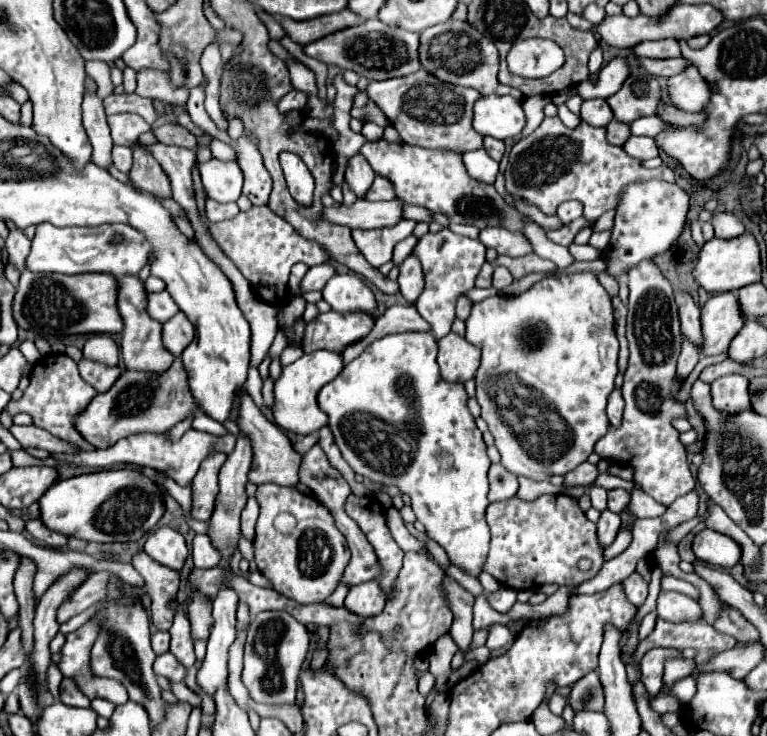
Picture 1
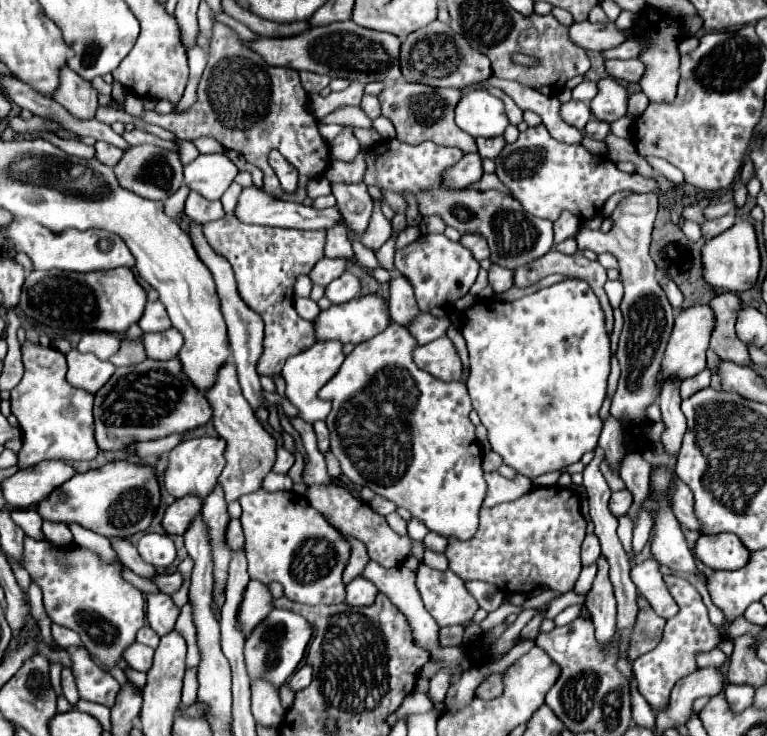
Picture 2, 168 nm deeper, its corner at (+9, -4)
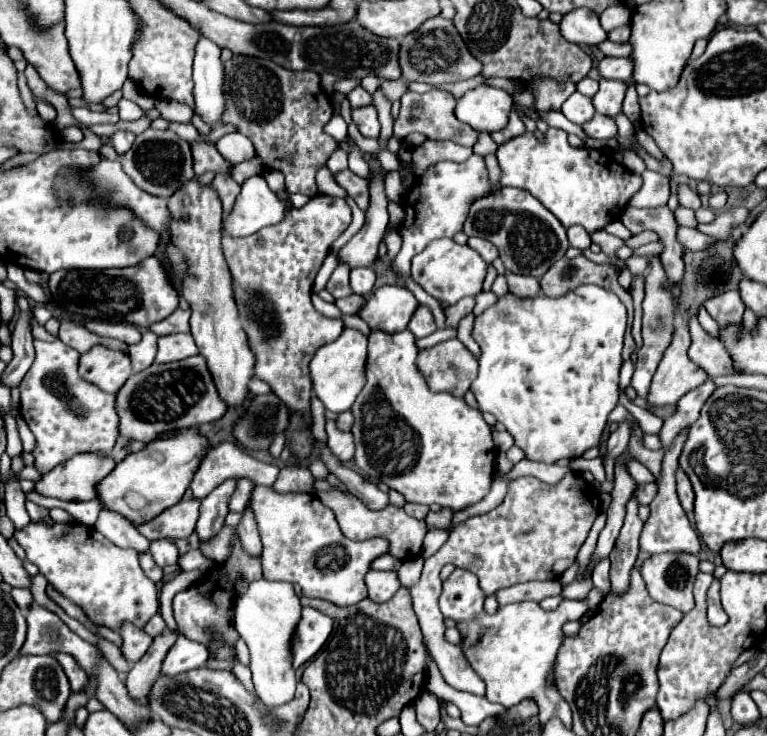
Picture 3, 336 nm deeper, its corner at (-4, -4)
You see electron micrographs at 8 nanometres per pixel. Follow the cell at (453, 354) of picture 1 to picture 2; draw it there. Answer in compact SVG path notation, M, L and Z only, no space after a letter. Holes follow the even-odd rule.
M438 337L432 343L414 349L414 361L420 369L432 373L442 381L462 379L462 361L448 337Z

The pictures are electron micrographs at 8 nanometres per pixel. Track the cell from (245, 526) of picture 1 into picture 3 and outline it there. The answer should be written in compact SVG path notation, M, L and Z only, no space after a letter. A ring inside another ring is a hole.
M223 527L217 537L211 537L209 541L199 541L199 551L213 563L222 563L229 557L231 539L234 539L236 533L233 527Z

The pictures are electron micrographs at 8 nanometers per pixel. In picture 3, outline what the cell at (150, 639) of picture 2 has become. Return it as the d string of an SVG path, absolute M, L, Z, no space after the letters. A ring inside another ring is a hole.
M157 613L157 615L153 615L149 621L147 621L147 625L143 627L143 631L145 633L149 633L151 637L155 637L155 635L159 635L161 631L165 629L165 621L163 621L163 617L161 617L161 613Z

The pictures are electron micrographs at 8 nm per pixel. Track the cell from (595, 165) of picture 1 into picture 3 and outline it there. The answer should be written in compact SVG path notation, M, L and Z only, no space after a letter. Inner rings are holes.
M555 127L545 133L545 143L537 141L533 133L525 131L521 137L501 143L495 157L501 169L499 185L529 191L561 221L565 229L571 225L581 225L587 229L587 233L603 229L627 207L629 199L643 185L641 175L625 169L613 159L613 155L587 147L571 149L567 143L567 133Z

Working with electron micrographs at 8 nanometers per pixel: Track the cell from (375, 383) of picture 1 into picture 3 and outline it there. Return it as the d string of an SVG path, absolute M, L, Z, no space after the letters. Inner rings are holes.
M409 329L405 331L399 331L399 333L385 333L385 331L371 331L369 333L369 359L367 359L367 383L365 387L361 389L361 393L357 395L357 401L353 403L351 411L355 415L355 423L353 423L353 437L355 437L355 445L357 445L357 451L355 451L355 463L357 467L371 479L371 481L383 481L387 483L391 489L399 491L401 495L405 495L405 499L409 503L423 503L423 505L433 505L433 503L439 503L441 507L451 507L453 511L459 511L459 509L465 509L467 505L473 505L477 501L481 501L485 495L487 495L487 489L491 487L491 481L493 481L493 471L495 471L495 455L493 455L493 439L491 439L491 429L489 425L483 421L483 415L481 411L477 409L471 409L463 399L459 397L451 397L449 393L433 393L429 387L427 387L427 381L423 381L423 375L419 373L419 369L415 369L415 357L417 357L419 349L415 347L415 337Z

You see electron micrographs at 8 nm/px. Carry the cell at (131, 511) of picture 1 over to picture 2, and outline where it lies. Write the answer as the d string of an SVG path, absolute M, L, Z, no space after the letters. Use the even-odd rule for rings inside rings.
M114 461L106 463L100 469L92 469L86 473L78 473L68 479L64 485L56 487L36 511L42 519L54 523L78 523L84 529L90 529L102 537L130 537L134 533L146 531L154 519L154 513L160 503L160 487L156 475L150 467Z

